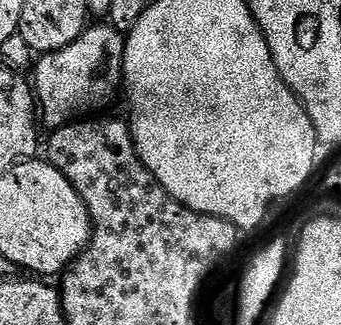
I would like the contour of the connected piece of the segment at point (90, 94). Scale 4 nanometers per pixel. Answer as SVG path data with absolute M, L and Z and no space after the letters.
M96 23L87 26L82 32L80 38L70 46L62 50L47 52L43 54L32 76L32 87L35 98L38 102L41 122L45 123L47 130L54 130L63 127L66 123L75 122L76 120L97 112L106 106L122 87L123 71L123 49L125 47L125 36L111 27L108 23Z

